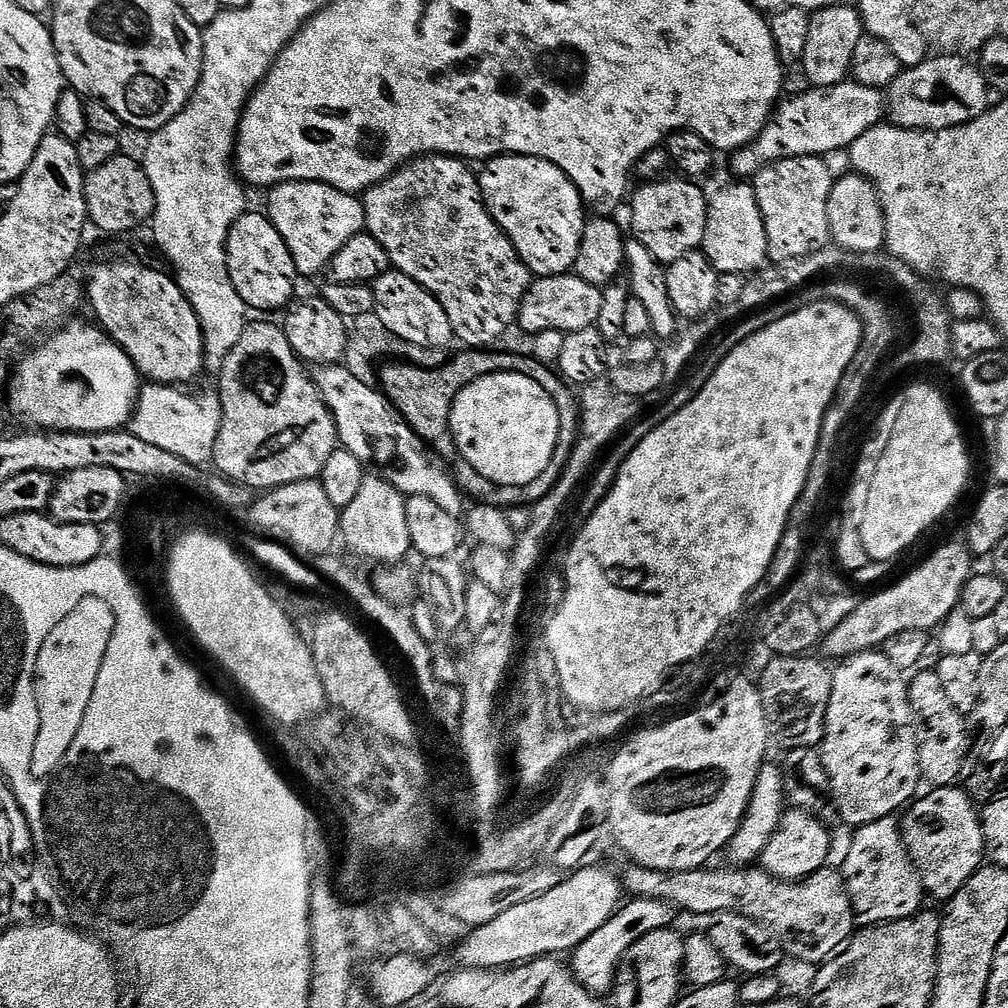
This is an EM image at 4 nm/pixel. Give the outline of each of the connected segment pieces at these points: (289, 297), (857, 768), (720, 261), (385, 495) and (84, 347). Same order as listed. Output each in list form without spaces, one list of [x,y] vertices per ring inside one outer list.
[[[245,211],[237,218],[228,235],[228,277],[249,309],[256,311],[257,308],[260,312],[287,309],[294,299],[292,291],[298,281],[294,258],[267,215],[263,211],[252,211]]]
[[[882,650],[859,652],[835,665],[824,740],[818,746],[818,751],[829,775],[831,803],[835,805],[839,819],[844,819],[851,826],[878,822],[899,813],[917,795],[916,787],[922,784],[908,685],[905,673],[899,672]]]
[[[732,182],[708,196],[708,217],[702,251],[716,271],[725,277],[739,272],[751,274],[765,267],[768,260],[766,226],[758,210],[755,187],[748,182]]]
[[[365,475],[358,494],[340,513],[340,536],[356,556],[376,566],[396,566],[413,551],[410,525],[406,522],[406,498],[383,475]]]
[[[80,318],[73,319],[71,322],[65,324],[64,327],[56,329],[43,342],[37,343],[17,363],[6,384],[9,410],[24,423],[24,426],[31,426],[36,430],[47,430],[49,432],[114,432],[123,429],[131,421],[132,413],[136,411],[136,401],[140,398],[141,387],[142,377],[140,371],[134,366],[134,362],[128,357],[126,350],[122,350],[122,346],[114,343],[103,328],[92,322],[83,324]]]

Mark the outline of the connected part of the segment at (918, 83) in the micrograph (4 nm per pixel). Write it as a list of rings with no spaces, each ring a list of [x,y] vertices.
[[[936,54],[913,68],[904,68],[886,89],[886,116],[897,129],[911,128],[914,132],[941,132],[954,126],[969,124],[990,107],[990,89],[986,78],[971,59],[960,54]]]

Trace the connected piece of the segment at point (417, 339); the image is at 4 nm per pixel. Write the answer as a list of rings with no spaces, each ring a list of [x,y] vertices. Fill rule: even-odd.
[[[390,270],[373,280],[370,287],[374,294],[375,314],[382,318],[382,326],[386,326],[390,334],[398,334],[398,338],[403,338],[405,342],[427,348],[448,348],[453,343],[450,318],[446,318],[442,302],[438,302],[438,298],[434,298],[434,294],[430,294],[421,284],[414,282],[414,278]]]

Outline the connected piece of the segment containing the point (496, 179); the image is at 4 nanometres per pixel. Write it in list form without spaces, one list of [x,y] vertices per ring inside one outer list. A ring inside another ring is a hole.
[[[493,156],[478,179],[488,213],[508,235],[533,277],[563,276],[575,269],[586,209],[574,182],[558,166],[537,156]]]

